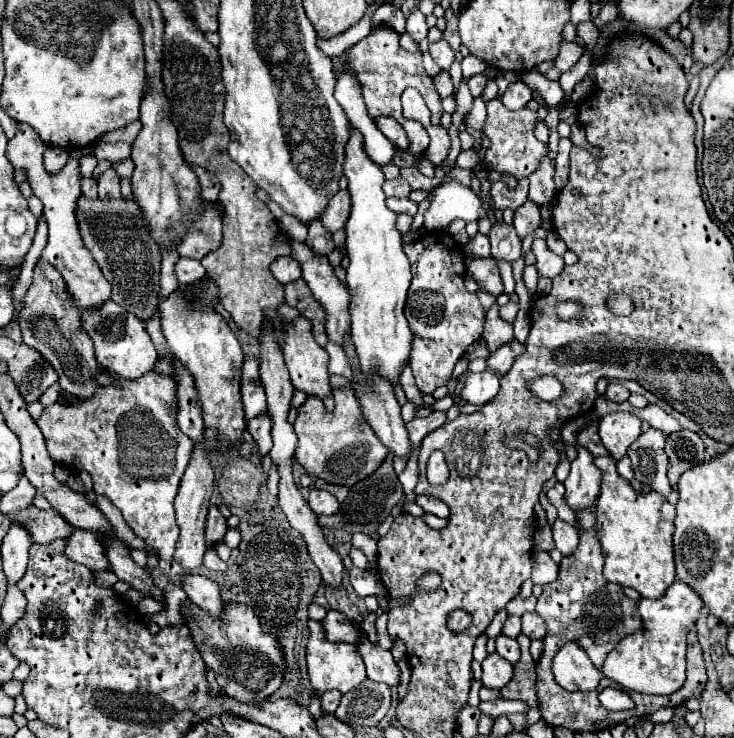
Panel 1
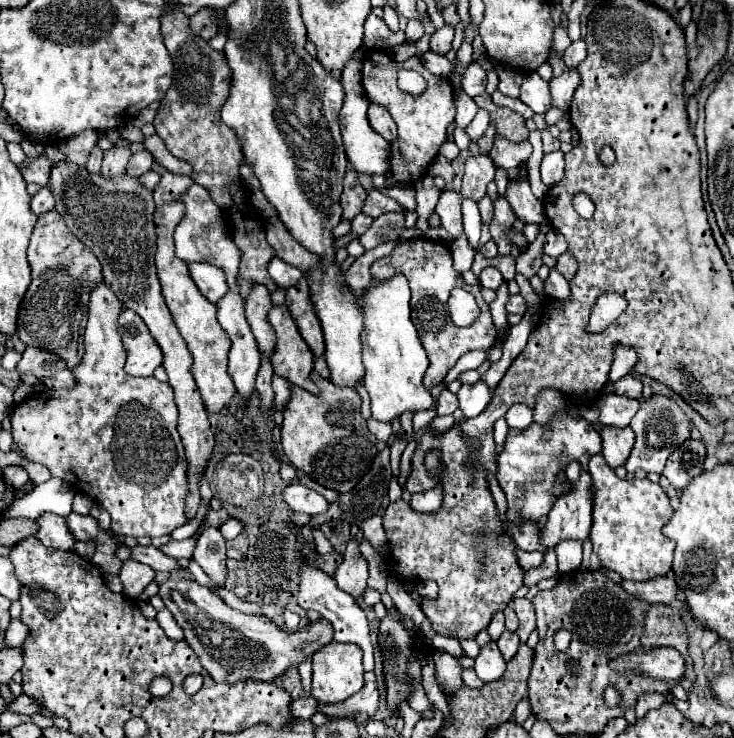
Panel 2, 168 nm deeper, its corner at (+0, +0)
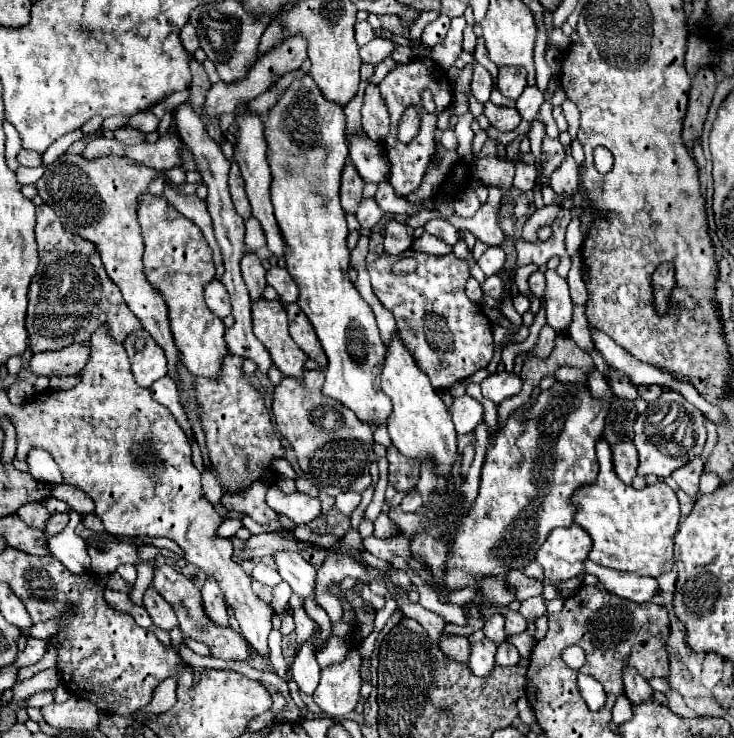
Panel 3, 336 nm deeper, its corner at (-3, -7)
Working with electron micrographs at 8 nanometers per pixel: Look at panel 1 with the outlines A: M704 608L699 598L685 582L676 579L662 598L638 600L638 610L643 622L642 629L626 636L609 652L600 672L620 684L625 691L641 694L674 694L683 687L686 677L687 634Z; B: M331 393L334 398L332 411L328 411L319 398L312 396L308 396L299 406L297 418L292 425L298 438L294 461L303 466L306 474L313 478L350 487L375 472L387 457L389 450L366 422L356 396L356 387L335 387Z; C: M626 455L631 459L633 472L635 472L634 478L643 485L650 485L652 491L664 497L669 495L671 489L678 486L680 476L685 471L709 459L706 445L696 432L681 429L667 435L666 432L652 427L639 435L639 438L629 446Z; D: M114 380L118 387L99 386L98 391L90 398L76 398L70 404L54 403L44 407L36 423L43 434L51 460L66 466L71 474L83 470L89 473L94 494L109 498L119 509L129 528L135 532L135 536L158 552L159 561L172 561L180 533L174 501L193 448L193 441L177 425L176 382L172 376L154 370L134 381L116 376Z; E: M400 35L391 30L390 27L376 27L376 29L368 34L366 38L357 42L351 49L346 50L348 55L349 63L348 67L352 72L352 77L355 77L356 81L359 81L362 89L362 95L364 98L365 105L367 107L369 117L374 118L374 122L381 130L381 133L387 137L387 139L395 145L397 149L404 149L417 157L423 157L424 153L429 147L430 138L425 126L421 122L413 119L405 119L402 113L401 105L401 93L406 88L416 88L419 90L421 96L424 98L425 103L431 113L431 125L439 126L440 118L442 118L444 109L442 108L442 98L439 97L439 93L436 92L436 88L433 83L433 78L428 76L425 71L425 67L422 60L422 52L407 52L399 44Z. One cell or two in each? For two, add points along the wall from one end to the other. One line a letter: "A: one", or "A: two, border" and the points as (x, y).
A: one
B: one
C: two, border (668, 435), (663, 448), (667, 457), (667, 478), (671, 488)
D: one
E: two, border (374, 119), (378, 116), (391, 116), (404, 130), (408, 141), (405, 149)

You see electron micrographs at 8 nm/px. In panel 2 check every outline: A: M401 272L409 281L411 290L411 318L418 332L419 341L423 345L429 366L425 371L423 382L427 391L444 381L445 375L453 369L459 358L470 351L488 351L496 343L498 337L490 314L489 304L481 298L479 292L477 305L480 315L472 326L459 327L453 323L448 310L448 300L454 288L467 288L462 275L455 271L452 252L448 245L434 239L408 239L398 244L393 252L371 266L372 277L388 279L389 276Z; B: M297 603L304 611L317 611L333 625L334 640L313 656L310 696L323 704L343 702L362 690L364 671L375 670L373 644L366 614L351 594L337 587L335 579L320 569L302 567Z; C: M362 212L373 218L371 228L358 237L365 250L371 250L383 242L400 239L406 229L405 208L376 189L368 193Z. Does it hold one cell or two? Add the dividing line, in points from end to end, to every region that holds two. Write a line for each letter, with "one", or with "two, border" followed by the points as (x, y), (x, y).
A: one
B: two, border (334, 640), (354, 643), (361, 650), (364, 670)
C: two, border (403, 213), (387, 211), (373, 219)

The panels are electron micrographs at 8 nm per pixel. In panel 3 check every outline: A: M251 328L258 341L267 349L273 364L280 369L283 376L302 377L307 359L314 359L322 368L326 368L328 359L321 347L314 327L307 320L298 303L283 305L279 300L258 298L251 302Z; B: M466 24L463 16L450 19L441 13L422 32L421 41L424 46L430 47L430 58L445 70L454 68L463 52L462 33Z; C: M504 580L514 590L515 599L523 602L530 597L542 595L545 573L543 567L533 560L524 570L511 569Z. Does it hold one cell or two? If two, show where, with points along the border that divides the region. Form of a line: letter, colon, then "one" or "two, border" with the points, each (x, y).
A: two, border (285, 305), (289, 336), (308, 358)
B: two, border (451, 19), (444, 36), (431, 49)
C: two, border (523, 570), (527, 576), (535, 578), (542, 584)

